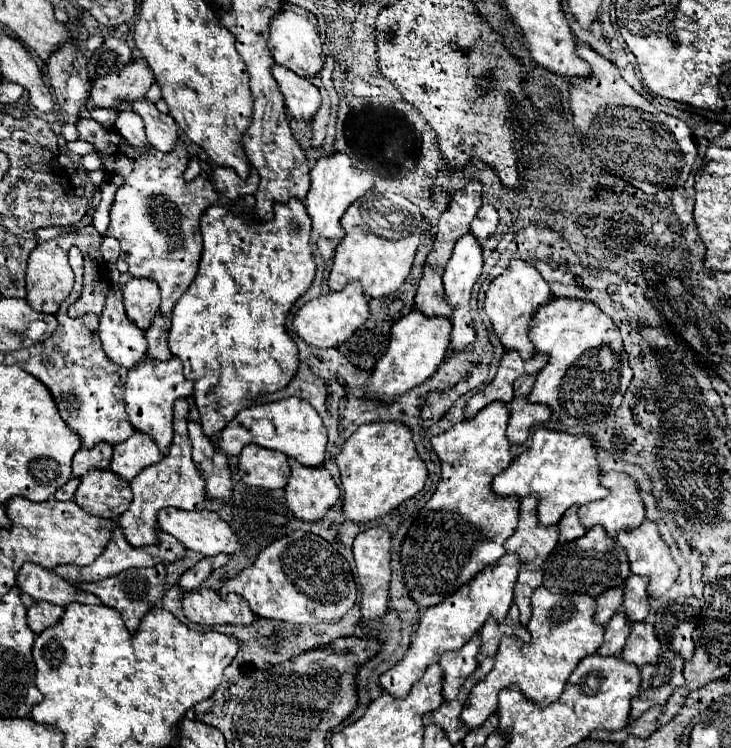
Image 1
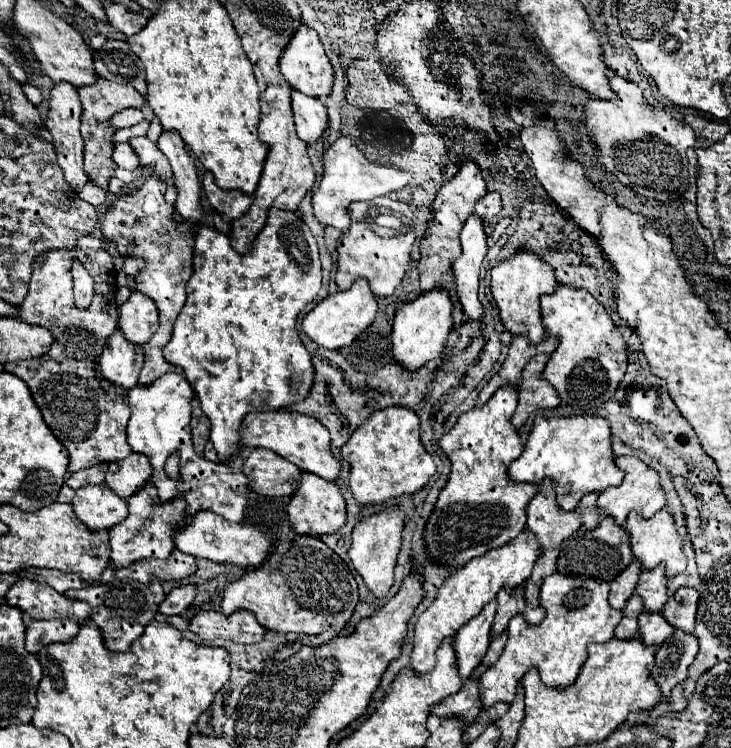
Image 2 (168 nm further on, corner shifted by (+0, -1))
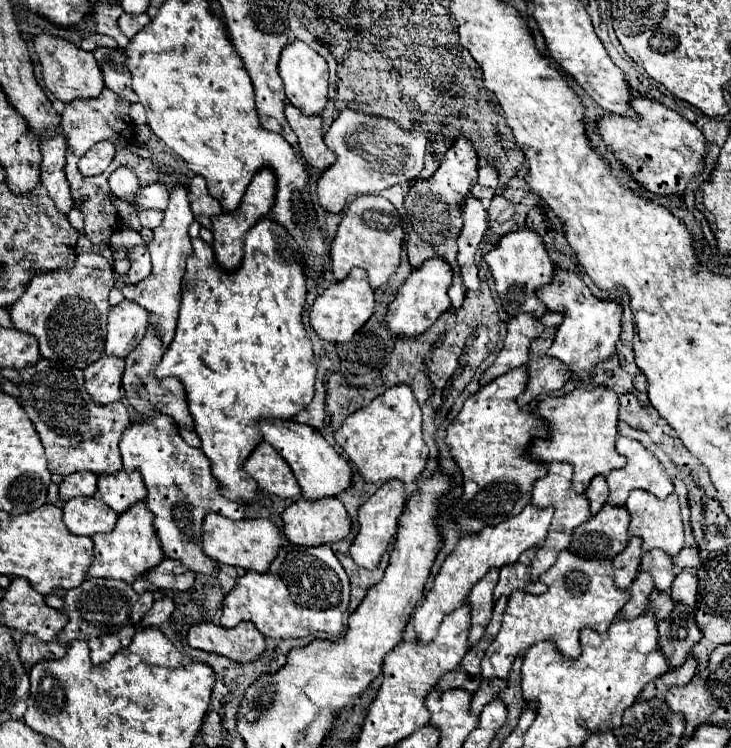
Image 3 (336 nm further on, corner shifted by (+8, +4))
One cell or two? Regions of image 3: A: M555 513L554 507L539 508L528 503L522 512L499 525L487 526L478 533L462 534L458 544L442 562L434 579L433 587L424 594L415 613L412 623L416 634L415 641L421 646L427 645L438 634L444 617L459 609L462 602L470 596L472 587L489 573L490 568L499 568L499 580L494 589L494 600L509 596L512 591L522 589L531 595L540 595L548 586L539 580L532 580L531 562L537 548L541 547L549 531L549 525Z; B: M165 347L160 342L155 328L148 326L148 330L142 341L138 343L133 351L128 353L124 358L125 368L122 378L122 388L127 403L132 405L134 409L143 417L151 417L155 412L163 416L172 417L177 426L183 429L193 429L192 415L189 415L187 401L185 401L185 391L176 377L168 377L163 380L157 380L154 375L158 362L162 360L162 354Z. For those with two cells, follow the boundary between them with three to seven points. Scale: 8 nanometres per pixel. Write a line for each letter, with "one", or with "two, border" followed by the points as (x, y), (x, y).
A: two, border (537, 547), (535, 545), (531, 546), (516, 560), (499, 568)
B: one

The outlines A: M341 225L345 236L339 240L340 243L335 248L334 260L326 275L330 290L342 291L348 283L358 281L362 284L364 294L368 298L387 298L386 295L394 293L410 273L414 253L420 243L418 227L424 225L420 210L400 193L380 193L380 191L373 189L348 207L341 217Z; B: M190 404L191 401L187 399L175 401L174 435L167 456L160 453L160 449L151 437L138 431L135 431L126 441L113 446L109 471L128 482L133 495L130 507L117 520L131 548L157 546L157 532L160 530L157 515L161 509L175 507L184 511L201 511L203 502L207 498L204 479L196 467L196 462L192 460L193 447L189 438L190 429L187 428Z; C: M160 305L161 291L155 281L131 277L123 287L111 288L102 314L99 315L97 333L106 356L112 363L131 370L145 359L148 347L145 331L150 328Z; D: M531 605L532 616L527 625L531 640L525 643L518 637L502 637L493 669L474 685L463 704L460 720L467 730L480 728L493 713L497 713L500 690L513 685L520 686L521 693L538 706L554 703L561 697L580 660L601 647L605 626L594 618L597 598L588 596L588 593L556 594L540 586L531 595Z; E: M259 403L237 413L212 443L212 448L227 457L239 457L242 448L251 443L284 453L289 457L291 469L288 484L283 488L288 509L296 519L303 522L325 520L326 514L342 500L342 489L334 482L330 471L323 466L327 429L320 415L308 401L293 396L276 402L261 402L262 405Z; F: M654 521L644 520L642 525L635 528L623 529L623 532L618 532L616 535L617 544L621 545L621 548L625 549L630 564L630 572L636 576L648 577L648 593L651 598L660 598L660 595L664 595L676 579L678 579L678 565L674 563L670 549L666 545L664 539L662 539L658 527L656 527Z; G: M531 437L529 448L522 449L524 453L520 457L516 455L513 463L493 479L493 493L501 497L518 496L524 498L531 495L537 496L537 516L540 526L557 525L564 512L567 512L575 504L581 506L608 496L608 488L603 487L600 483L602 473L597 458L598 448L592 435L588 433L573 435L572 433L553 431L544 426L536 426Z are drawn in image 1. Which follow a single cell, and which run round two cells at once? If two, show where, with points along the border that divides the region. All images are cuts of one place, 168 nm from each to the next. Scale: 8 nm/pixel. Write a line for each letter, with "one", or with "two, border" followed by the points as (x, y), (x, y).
A: one
B: two, border (163, 456), (158, 462), (144, 468), (129, 484)
C: two, border (120, 288), (124, 313), (144, 331)
D: one
E: two, border (289, 457), (292, 456), (308, 466), (322, 466)
F: one
G: one

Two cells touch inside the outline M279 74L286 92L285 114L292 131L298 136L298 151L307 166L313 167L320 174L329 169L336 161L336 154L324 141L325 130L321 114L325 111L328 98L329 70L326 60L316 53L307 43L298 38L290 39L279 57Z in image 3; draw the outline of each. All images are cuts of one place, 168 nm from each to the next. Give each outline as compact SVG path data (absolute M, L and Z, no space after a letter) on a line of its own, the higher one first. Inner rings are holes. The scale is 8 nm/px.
M298 38L290 39L279 57L279 74L286 92L287 102L306 117L321 116L328 98L329 70L326 60L307 43Z
M289 103L286 104L285 114L292 131L298 136L298 151L305 164L322 174L337 158L324 141L325 130L321 116L306 117Z

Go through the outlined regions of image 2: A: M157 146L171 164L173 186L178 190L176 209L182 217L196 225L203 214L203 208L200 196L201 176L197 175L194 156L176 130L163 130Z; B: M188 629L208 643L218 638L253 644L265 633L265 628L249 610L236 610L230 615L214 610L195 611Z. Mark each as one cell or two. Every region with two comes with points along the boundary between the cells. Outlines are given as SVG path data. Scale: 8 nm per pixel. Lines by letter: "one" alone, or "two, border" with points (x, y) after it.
A: one
B: one

